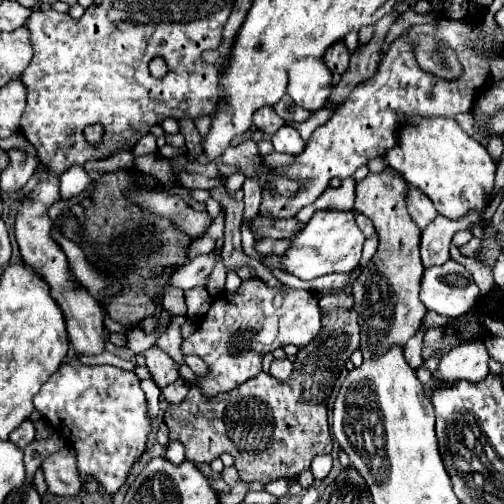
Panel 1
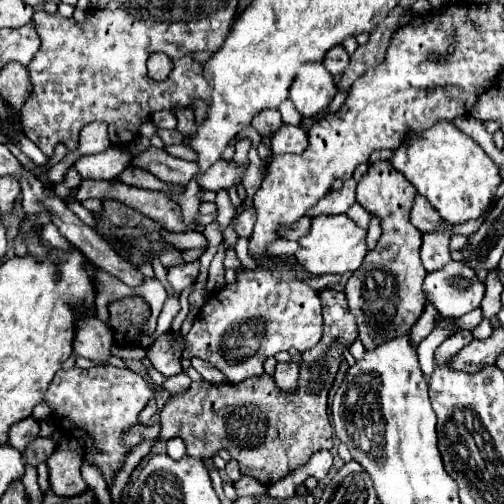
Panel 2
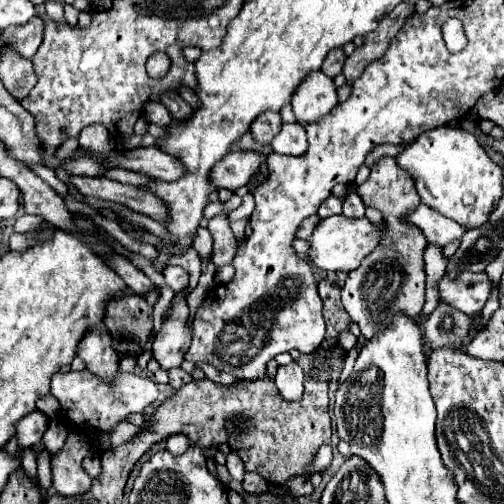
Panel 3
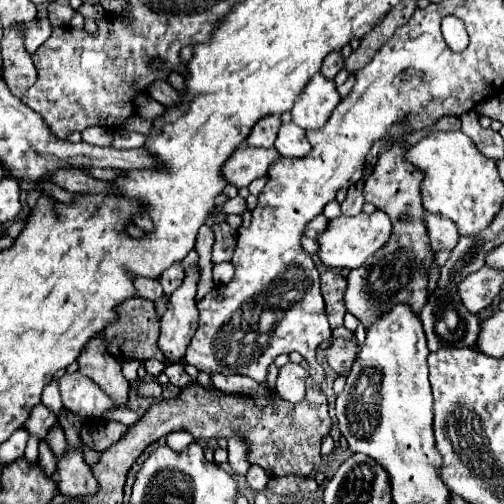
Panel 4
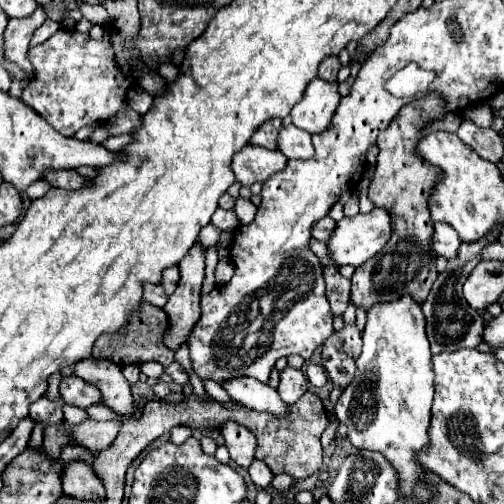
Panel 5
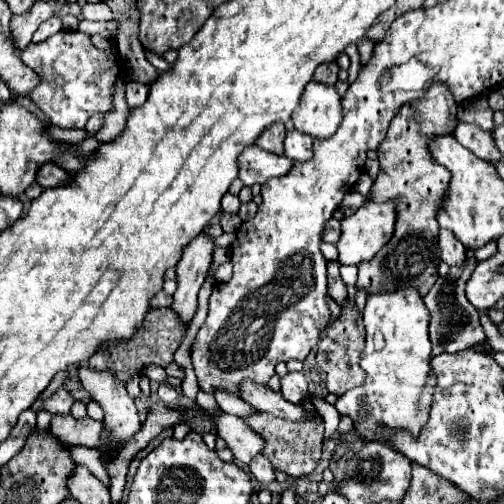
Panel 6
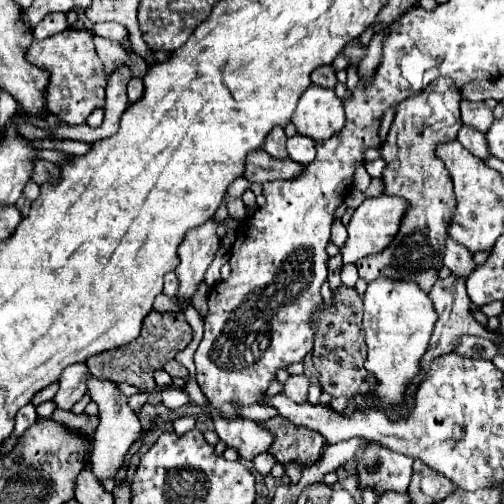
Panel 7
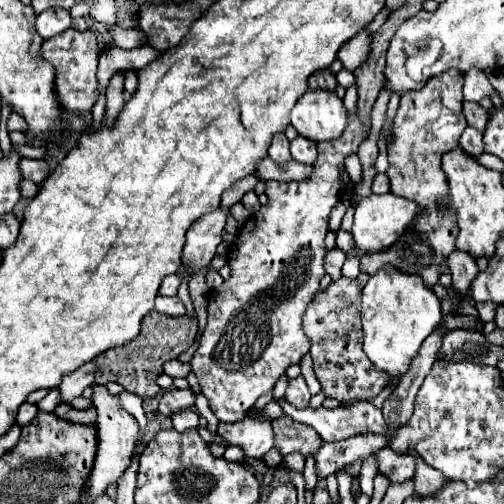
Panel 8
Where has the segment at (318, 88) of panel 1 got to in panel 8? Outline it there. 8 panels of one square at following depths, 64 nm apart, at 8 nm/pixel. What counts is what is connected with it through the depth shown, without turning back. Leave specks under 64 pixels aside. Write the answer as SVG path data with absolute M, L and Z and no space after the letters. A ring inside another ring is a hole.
M308 90L292 110L292 126L300 136L322 142L344 132L348 112L342 100L328 90Z

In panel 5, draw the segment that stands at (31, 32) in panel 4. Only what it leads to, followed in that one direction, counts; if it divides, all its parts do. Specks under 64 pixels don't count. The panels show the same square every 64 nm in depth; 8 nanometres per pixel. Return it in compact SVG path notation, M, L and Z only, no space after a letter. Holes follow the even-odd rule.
M46 20L40 28L36 28L36 32L32 34L32 40L30 40L30 46L38 46L38 44L42 44L42 42L46 42L56 30L60 28L60 24L58 22L54 22L54 20Z

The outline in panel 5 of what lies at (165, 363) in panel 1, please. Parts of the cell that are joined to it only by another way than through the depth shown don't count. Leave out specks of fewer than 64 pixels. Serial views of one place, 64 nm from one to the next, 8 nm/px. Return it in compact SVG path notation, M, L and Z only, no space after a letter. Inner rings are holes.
M194 244L194 248L184 256L184 260L178 264L180 266L180 284L176 292L168 298L168 304L164 306L164 312L168 312L168 332L164 332L164 344L168 348L178 350L188 336L192 334L198 318L200 318L200 288L204 282L204 248L200 244Z

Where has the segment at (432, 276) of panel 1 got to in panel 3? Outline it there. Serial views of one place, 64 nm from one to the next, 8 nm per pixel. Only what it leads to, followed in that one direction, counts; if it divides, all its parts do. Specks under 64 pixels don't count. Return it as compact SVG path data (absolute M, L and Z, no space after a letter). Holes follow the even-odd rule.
M460 272L454 280L448 278L448 274L444 274L442 280L438 282L440 302L448 304L450 308L458 308L468 316L474 316L482 310L490 292L492 282L484 272L482 274Z

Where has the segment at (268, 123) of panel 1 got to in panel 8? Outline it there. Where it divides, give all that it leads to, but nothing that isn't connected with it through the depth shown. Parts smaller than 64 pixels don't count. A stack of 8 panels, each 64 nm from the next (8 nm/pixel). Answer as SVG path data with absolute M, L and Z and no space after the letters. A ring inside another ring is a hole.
M278 132L274 138L272 138L272 144L268 148L268 156L274 160L274 162L288 162L292 156L290 156L290 142L288 138L284 136L284 132Z

